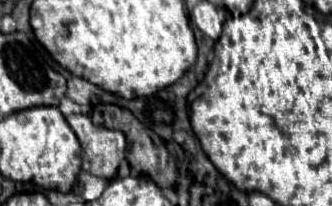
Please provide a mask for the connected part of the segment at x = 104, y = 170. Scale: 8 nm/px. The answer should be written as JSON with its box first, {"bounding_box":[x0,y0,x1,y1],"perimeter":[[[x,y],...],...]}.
{"bounding_box":[68,115,126,179],"perimeter":[[[68,115],[68,125],[76,133],[82,151],[84,163],[82,169],[104,179],[114,179],[118,163],[126,153],[126,137],[122,131],[110,131],[102,125],[94,125],[88,115]]]}

